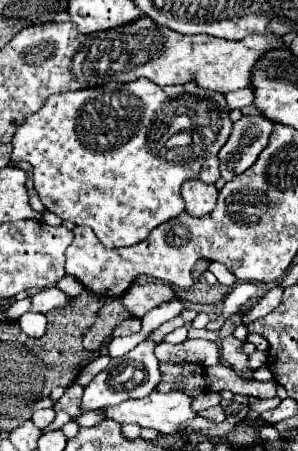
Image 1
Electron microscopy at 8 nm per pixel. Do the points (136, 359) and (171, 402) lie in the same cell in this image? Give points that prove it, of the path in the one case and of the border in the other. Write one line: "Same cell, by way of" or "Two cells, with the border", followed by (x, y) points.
Two cells, with the border (100, 411), (103, 408), (116, 406), (130, 399), (141, 399), (152, 391), (157, 390)

